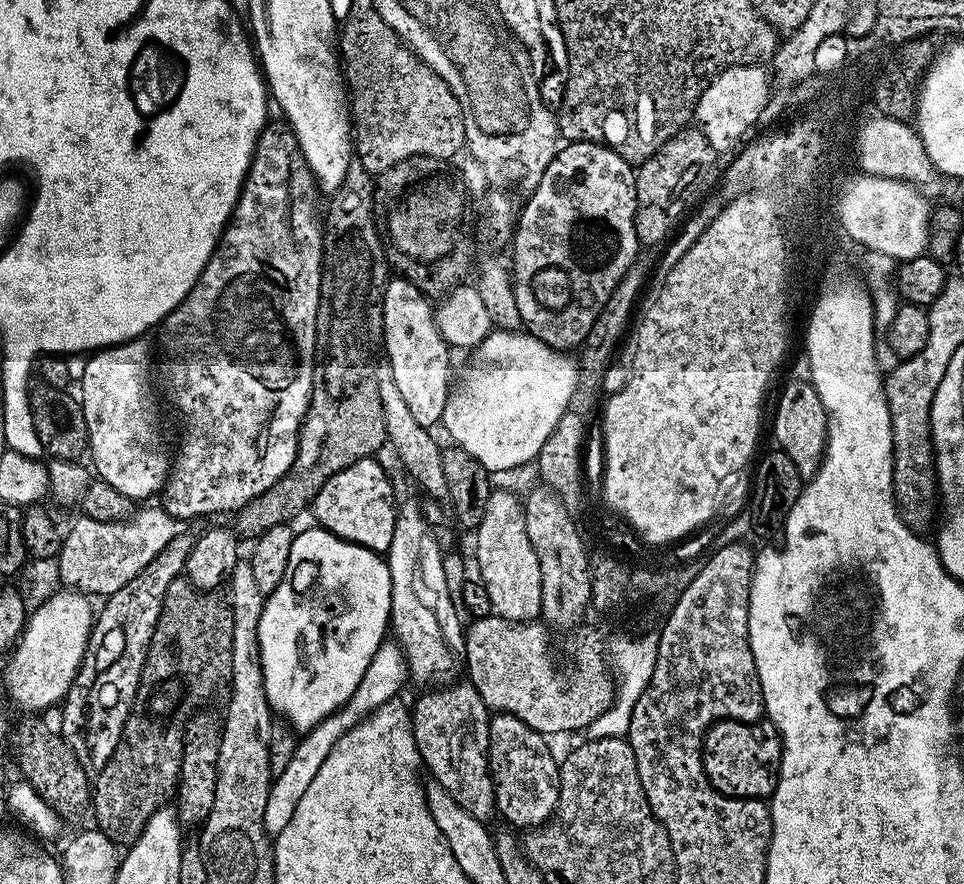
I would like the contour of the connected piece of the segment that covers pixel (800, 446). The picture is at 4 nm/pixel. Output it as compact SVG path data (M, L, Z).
M807 379L792 380L781 390L776 400L776 417L772 420L772 436L776 439L775 447L798 466L802 478L815 476L824 461L824 447L828 444L828 412Z

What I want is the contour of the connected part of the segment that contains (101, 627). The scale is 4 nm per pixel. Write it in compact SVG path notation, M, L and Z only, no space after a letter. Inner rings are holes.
M184 531L177 532L168 546L159 552L136 577L126 582L120 590L103 601L104 609L94 616L92 633L88 639L88 649L84 652L84 660L80 664L78 674L70 686L67 696L62 701L64 713L60 716L59 735L74 754L76 761L83 766L85 773L99 774L110 756L114 754L119 740L122 738L123 726L132 713L132 704L136 701L136 691L140 685L143 663L148 657L148 647L154 638L154 630L158 626L158 618L162 614L162 606L166 598L166 590L170 590L170 582L181 579L185 575L186 558L190 558L195 535Z

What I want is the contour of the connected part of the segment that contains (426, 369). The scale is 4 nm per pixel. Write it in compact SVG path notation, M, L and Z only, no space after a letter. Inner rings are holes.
M396 278L382 288L384 306L384 326L388 353L386 359L394 370L394 379L399 393L406 402L410 413L422 427L431 429L432 424L439 425L443 418L443 408L449 392L449 381L440 380L440 368L435 364L436 356L432 352L423 352L420 348L444 348L445 342L436 328L434 308L419 291L405 278Z

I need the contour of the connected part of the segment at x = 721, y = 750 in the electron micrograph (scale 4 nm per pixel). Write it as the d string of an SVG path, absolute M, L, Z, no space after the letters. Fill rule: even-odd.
M767 718L755 722L718 720L704 733L700 757L706 778L715 792L721 792L723 796L735 796L737 800L759 800L771 798L774 794L783 749L780 731Z

